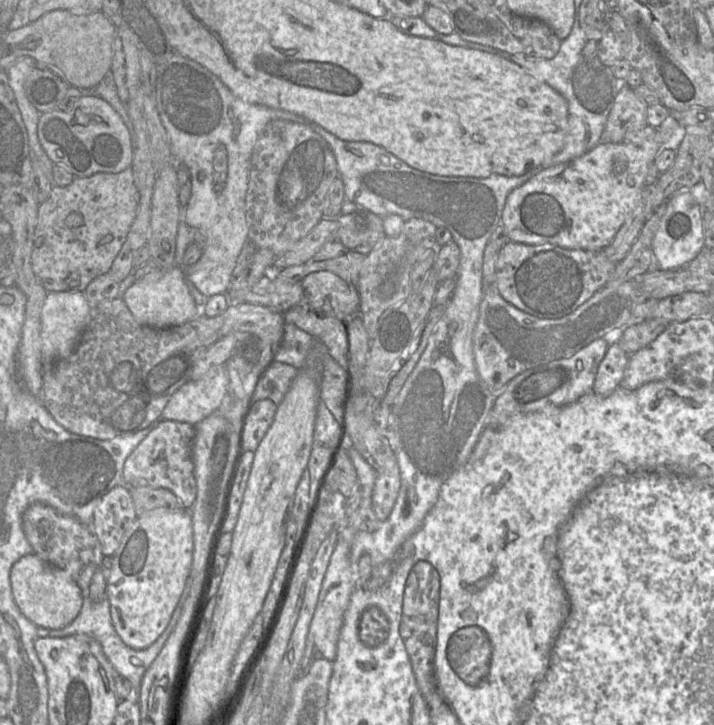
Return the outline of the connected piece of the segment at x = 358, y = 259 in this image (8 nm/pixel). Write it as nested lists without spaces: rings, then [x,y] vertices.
[[[349,252],[332,259],[310,260],[305,267],[305,276],[315,271],[331,271],[357,289],[357,275],[360,274],[365,258],[366,255],[364,254]]]

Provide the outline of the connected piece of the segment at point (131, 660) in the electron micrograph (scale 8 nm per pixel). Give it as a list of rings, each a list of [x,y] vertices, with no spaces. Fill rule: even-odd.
[[[187,578],[183,593],[171,615],[170,621],[166,629],[162,632],[162,634],[153,644],[151,644],[149,647],[143,650],[134,650],[128,647],[118,636],[111,621],[110,604],[107,597],[104,597],[102,600],[98,602],[94,602],[90,600],[88,597],[84,597],[80,613],[71,624],[62,629],[45,629],[38,627],[37,637],[66,638],[74,635],[87,635],[94,638],[101,645],[105,656],[113,666],[116,673],[129,680],[129,682],[132,685],[134,694],[134,691],[139,690],[140,683],[145,671],[149,668],[151,663],[158,656],[164,644],[166,643],[168,637],[173,631],[181,615],[183,605],[188,597],[188,593],[189,593],[189,588],[188,588],[188,578]]]

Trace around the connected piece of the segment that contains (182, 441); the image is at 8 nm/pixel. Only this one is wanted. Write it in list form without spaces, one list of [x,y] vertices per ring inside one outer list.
[[[167,420],[157,425],[126,458],[123,466],[123,485],[149,486],[171,491],[184,508],[190,508],[196,499],[196,481],[193,472],[192,442],[195,426],[186,422]]]

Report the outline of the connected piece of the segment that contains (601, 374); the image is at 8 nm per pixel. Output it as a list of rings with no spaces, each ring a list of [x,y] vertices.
[[[620,342],[610,345],[599,365],[593,392],[603,397],[615,392],[624,377],[629,358]]]

